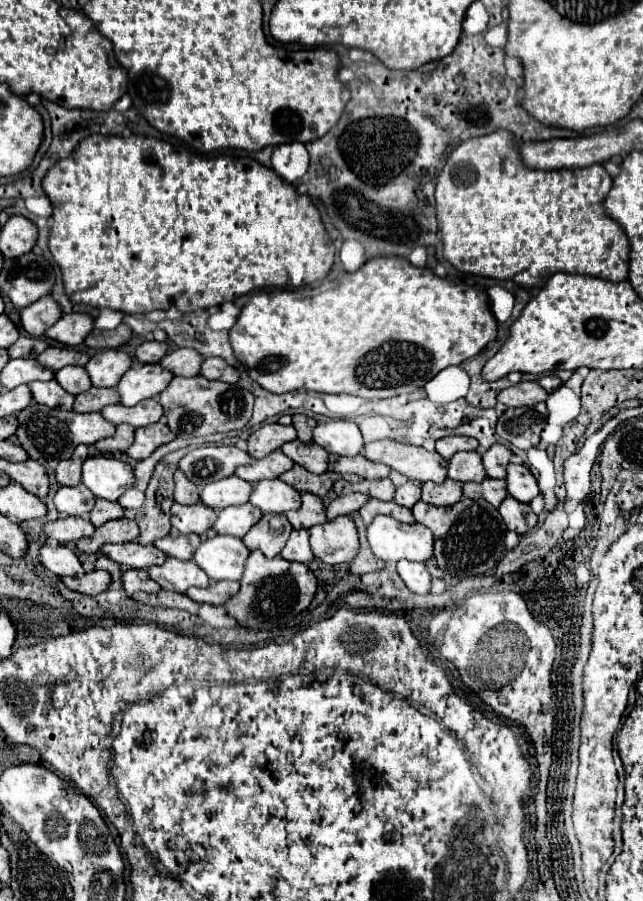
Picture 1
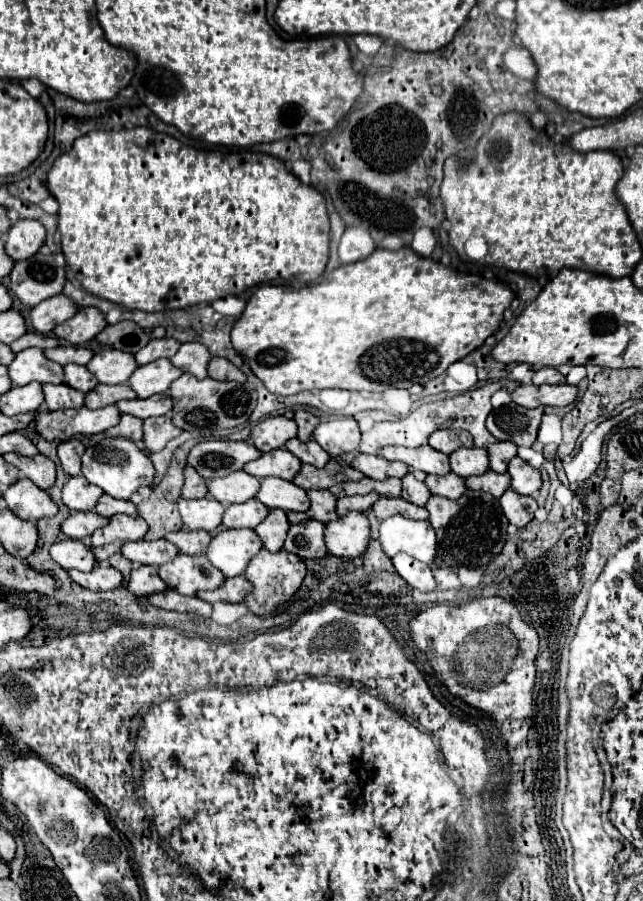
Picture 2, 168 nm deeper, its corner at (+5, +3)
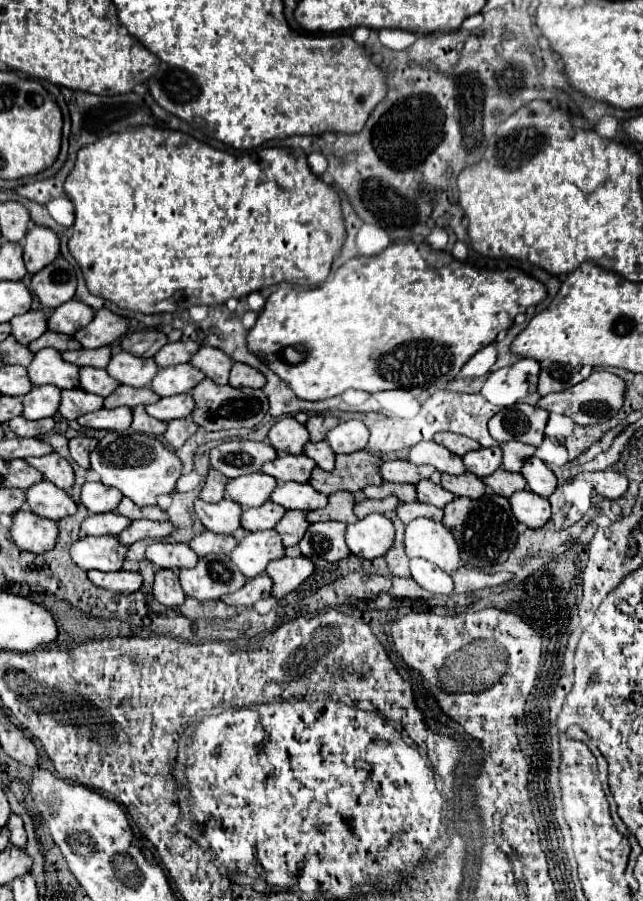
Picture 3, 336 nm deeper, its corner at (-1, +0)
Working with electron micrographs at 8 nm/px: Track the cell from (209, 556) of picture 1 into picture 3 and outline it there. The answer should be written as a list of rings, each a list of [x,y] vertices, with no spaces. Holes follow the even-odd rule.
[[[251,531],[247,533],[237,547],[229,553],[233,565],[247,577],[255,577],[265,571],[267,563],[285,555],[279,533],[271,531]]]

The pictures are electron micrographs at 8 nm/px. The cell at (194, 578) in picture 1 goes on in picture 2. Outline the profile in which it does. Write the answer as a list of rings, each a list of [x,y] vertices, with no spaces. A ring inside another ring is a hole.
[[[179,554],[173,562],[167,562],[159,568],[159,576],[169,588],[183,596],[195,596],[201,590],[215,590],[225,582],[221,570],[217,570],[203,554]]]

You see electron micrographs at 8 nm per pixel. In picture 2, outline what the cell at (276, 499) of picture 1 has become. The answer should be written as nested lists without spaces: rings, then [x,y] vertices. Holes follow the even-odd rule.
[[[265,478],[261,480],[261,488],[257,492],[257,500],[261,500],[267,508],[281,508],[281,510],[295,510],[303,512],[311,506],[307,492],[293,482],[281,478]]]

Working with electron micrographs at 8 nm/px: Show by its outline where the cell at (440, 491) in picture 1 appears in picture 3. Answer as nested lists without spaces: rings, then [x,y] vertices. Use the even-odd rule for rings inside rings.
[[[473,473],[441,475],[441,487],[451,491],[455,497],[469,497],[469,499],[479,499],[479,495],[483,495],[485,491],[485,485]]]

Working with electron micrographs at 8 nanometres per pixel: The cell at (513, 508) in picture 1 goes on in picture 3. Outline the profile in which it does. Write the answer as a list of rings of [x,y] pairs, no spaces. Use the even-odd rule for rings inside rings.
[[[523,489],[509,497],[513,515],[529,529],[539,529],[551,519],[551,505],[547,499]]]

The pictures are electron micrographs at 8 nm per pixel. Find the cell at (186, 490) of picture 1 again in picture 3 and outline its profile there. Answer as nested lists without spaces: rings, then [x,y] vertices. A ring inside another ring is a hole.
[[[209,469],[209,475],[205,479],[205,485],[199,493],[199,499],[203,501],[209,501],[209,503],[217,503],[223,499],[223,491],[225,491],[225,483],[227,483],[227,477],[219,475],[219,471],[215,469]]]

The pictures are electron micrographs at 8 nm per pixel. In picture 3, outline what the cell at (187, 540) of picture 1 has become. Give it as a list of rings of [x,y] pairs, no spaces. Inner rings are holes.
[[[203,531],[203,535],[193,537],[187,543],[195,553],[199,553],[199,557],[205,557],[209,553],[229,553],[237,541],[229,535],[215,535],[211,531]]]

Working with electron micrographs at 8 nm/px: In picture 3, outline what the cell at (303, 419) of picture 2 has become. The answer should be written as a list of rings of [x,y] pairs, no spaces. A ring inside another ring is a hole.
[[[309,415],[305,427],[309,429],[309,435],[311,435],[311,441],[323,441],[327,431],[333,429],[335,425],[339,423],[337,417],[323,417],[323,415]]]

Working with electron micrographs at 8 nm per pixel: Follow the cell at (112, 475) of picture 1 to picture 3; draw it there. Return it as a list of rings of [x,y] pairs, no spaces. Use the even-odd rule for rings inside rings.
[[[131,429],[123,433],[107,433],[91,453],[91,469],[99,473],[101,483],[119,489],[135,505],[155,505],[155,497],[173,493],[175,483],[181,475],[181,461],[171,449],[167,449],[157,437],[141,435]]]

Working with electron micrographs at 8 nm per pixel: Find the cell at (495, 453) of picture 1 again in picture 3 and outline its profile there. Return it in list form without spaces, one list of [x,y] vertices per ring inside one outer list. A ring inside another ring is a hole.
[[[505,443],[501,447],[503,451],[503,469],[505,471],[521,471],[521,465],[525,459],[529,459],[535,453],[535,447],[523,445],[523,443]]]

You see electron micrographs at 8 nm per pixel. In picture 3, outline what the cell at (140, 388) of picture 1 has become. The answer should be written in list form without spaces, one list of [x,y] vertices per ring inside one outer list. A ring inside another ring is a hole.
[[[183,363],[183,365],[159,369],[159,373],[151,379],[151,389],[159,397],[169,397],[169,395],[179,395],[179,393],[189,393],[203,379],[205,377],[199,369],[195,369],[189,363]]]

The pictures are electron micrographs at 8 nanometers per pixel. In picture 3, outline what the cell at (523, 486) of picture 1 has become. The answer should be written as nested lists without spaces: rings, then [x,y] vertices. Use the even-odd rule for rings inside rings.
[[[529,457],[523,463],[521,475],[527,479],[527,485],[533,493],[541,495],[541,497],[549,497],[555,487],[557,487],[557,479],[551,473],[551,469],[539,459],[539,457]]]

